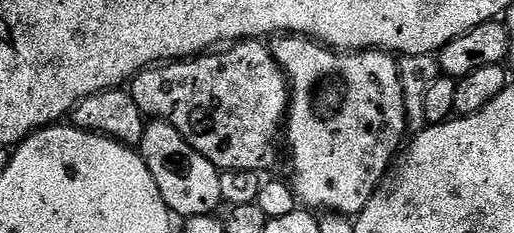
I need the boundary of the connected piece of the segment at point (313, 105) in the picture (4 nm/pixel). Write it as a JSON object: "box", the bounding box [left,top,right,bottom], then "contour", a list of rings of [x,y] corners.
{"box":[269,33,409,216],"contour":[[[298,33],[280,34],[270,40],[269,46],[271,56],[277,60],[283,72],[287,74],[287,81],[291,88],[291,102],[287,108],[287,118],[285,120],[285,139],[287,135],[287,147],[291,150],[289,182],[291,190],[295,192],[296,200],[307,209],[319,207],[318,209],[323,211],[335,211],[338,215],[358,216],[359,212],[365,209],[369,200],[375,196],[375,191],[379,188],[379,184],[383,182],[383,176],[387,174],[393,160],[400,154],[401,148],[404,146],[405,138],[403,139],[403,134],[408,134],[409,131],[405,97],[403,96],[403,76],[399,73],[399,59],[386,51],[337,51]]]}

